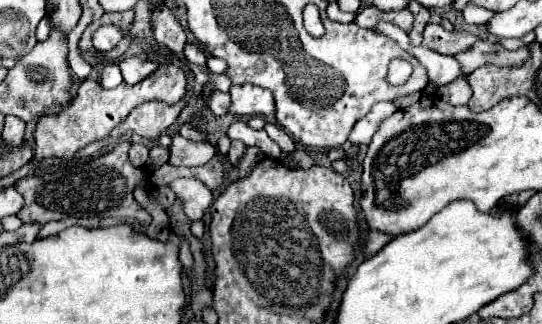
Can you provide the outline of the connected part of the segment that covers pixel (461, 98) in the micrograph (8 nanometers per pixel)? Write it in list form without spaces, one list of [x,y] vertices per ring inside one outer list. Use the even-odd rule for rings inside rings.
[[[460,76],[454,82],[441,87],[441,98],[454,105],[465,105],[472,96],[471,88],[466,78]]]

